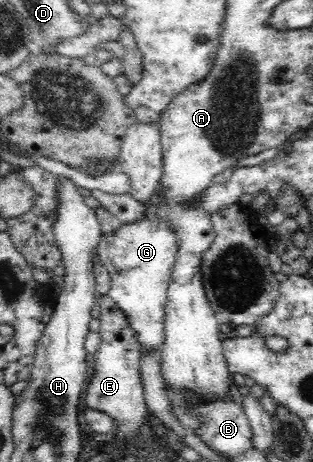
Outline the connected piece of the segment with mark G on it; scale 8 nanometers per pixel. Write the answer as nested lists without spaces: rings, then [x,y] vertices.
[[[152,210],[142,221],[122,223],[118,231],[104,234],[99,242],[97,263],[104,271],[108,271],[111,277],[111,286],[107,294],[124,312],[125,317],[128,317],[130,329],[136,333],[135,338],[141,347],[141,357],[146,357],[150,349],[158,349],[158,354],[160,354],[162,343],[164,343],[164,305],[167,301],[167,289],[178,251],[180,251],[178,233],[172,231],[167,223],[156,219]]]

